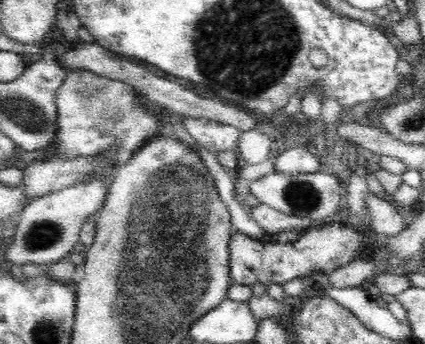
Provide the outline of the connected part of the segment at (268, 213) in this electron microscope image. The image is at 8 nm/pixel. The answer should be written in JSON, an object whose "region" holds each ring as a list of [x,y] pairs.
{"region":[[[259,203],[248,212],[251,218],[255,220],[266,233],[270,234],[284,232],[284,230],[292,230],[292,228],[303,232],[318,224],[308,217],[300,218],[286,215],[286,213],[280,212],[262,203]]]}

